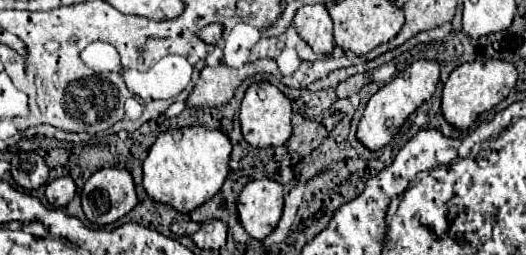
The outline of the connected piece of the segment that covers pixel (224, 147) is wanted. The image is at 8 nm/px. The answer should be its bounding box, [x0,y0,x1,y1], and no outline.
[143,126,231,212]

